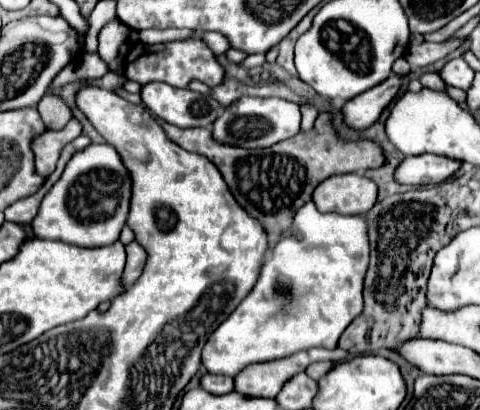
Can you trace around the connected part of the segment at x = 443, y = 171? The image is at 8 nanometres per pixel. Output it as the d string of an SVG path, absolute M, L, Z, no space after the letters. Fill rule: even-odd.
M412 156L404 158L394 172L394 180L398 184L438 184L448 180L460 168L458 160L450 160L444 156Z

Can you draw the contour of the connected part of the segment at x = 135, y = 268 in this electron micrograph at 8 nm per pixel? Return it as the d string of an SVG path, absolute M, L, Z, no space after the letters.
M130 242L126 246L126 254L128 254L128 260L126 260L126 268L124 268L122 278L120 278L122 288L130 288L134 284L134 280L138 280L142 268L144 268L144 262L146 262L146 252L136 242Z

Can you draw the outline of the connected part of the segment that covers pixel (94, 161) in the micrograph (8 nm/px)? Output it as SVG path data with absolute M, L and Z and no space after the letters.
M90 144L82 152L76 152L62 172L60 180L50 188L50 192L42 198L42 204L38 208L38 216L32 220L30 228L36 238L48 238L48 240L60 240L74 246L84 248L98 248L114 244L126 224L128 216L128 204L130 204L130 176L118 156L118 152L110 144Z

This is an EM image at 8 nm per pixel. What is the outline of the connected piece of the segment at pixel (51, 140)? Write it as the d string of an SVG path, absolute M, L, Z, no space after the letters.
M72 118L62 130L46 130L40 136L32 138L32 152L36 156L36 172L42 178L48 178L56 168L56 160L60 156L62 146L78 138L80 134L82 134L82 124L76 118Z

